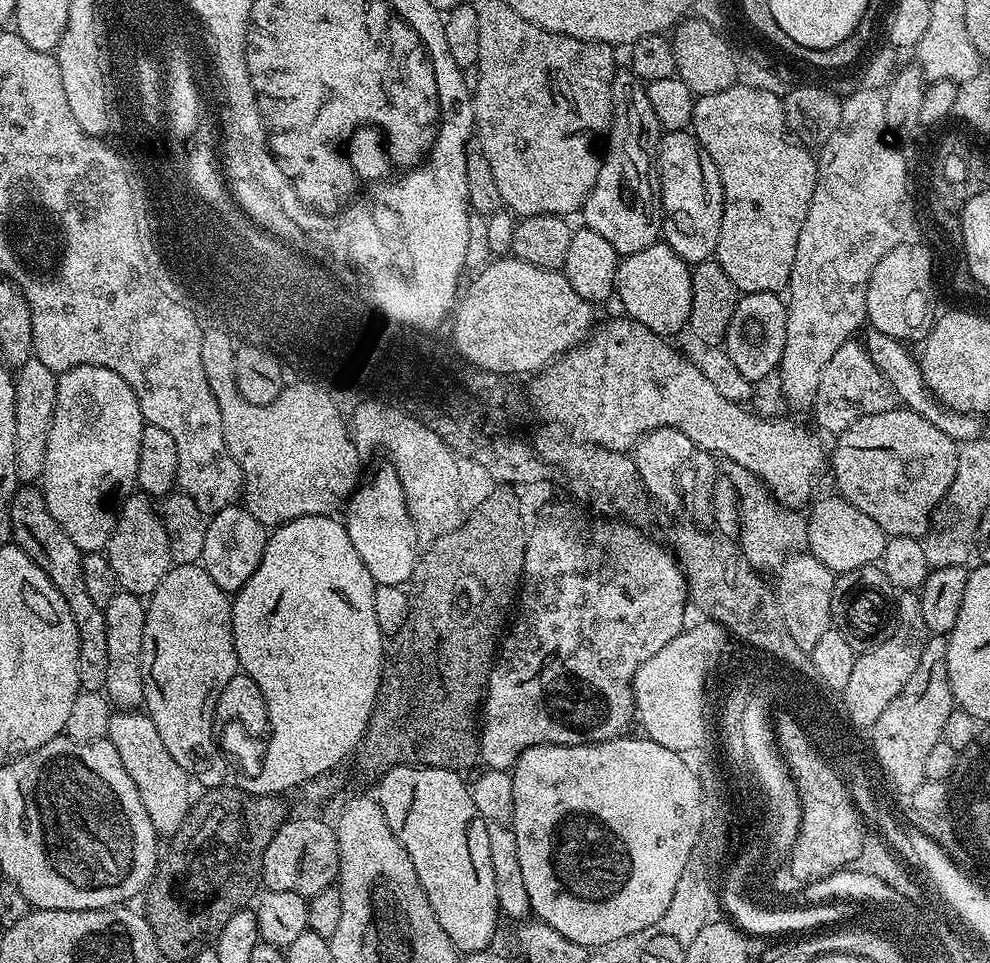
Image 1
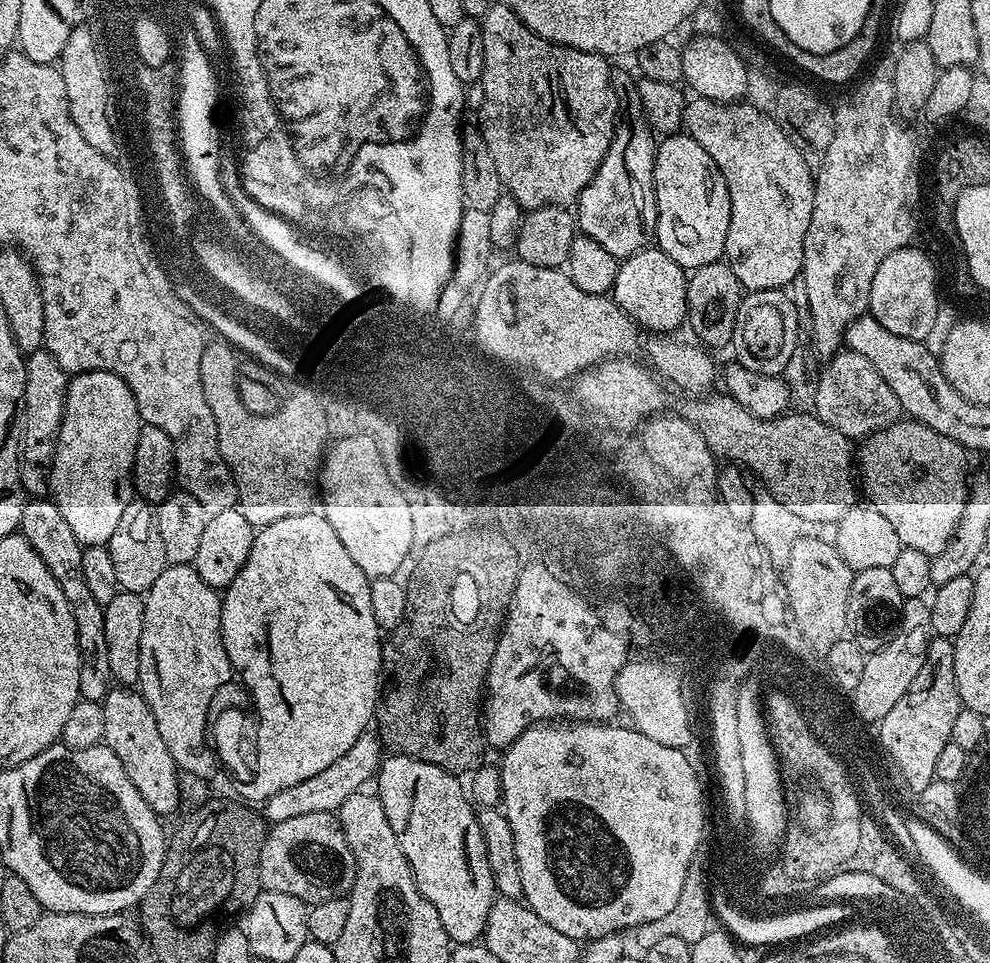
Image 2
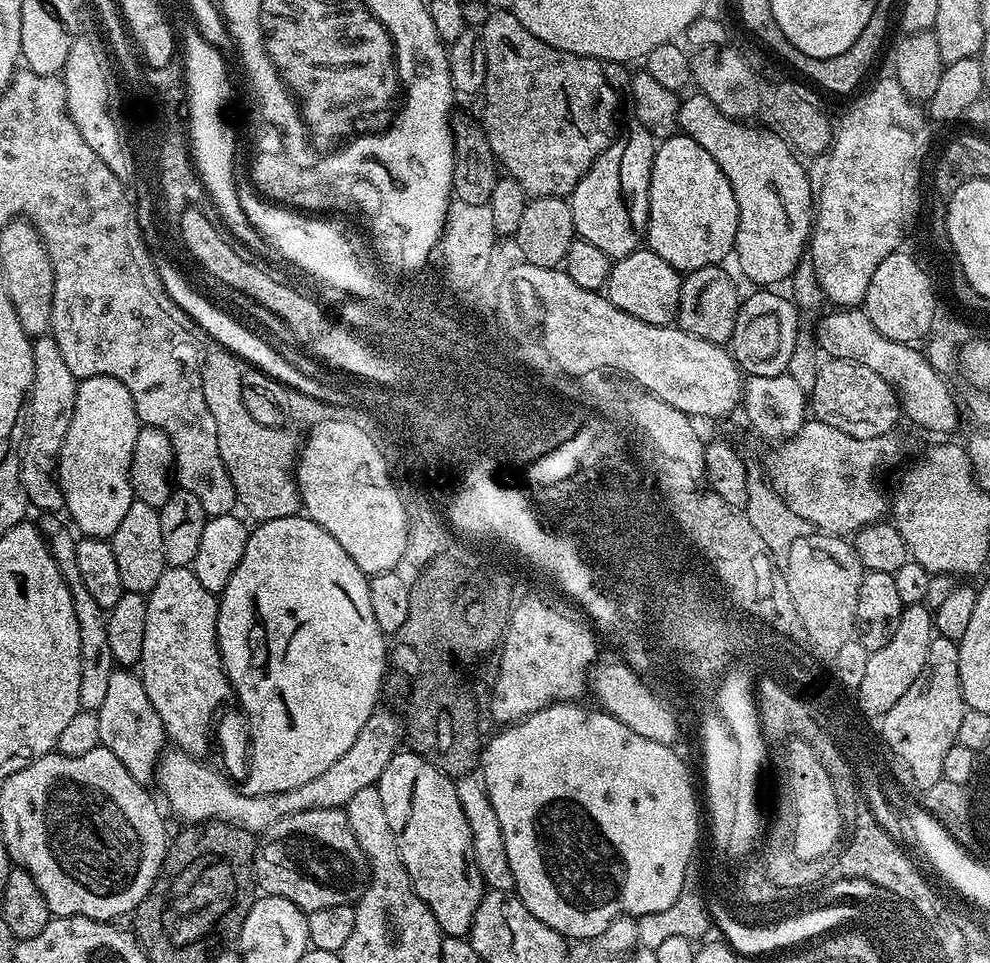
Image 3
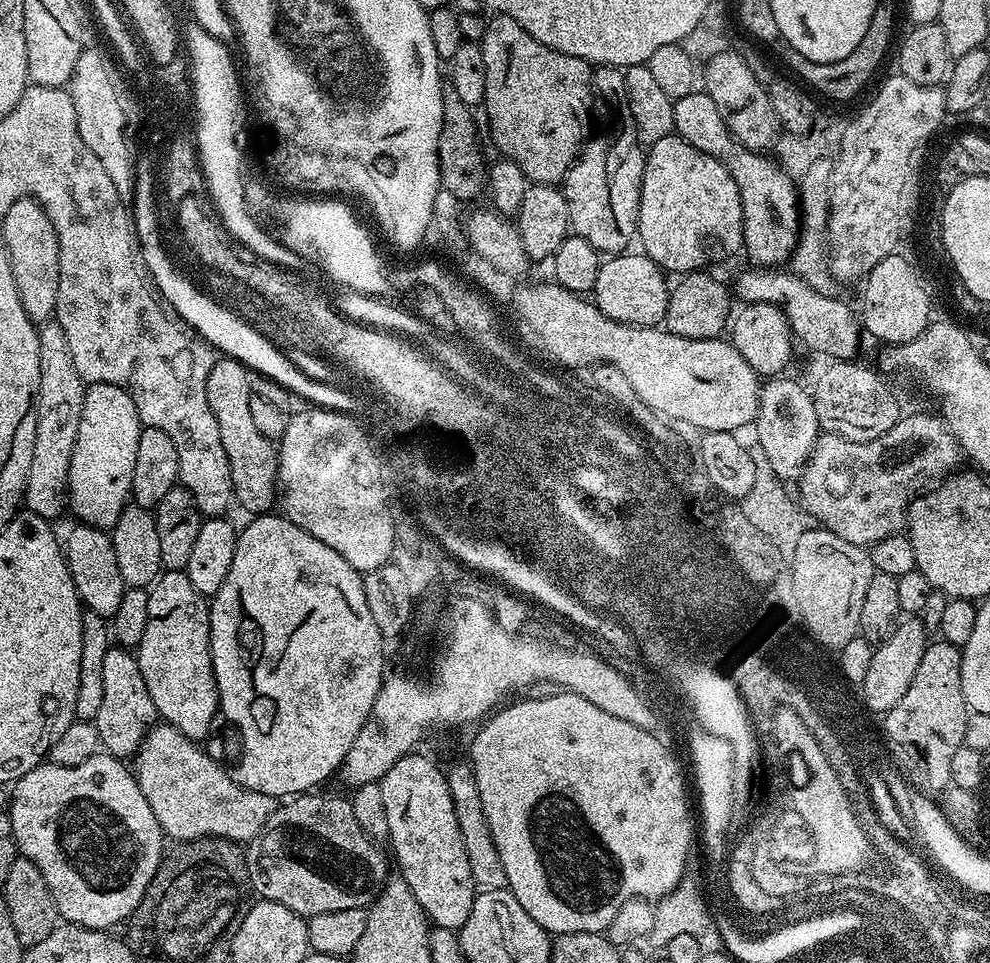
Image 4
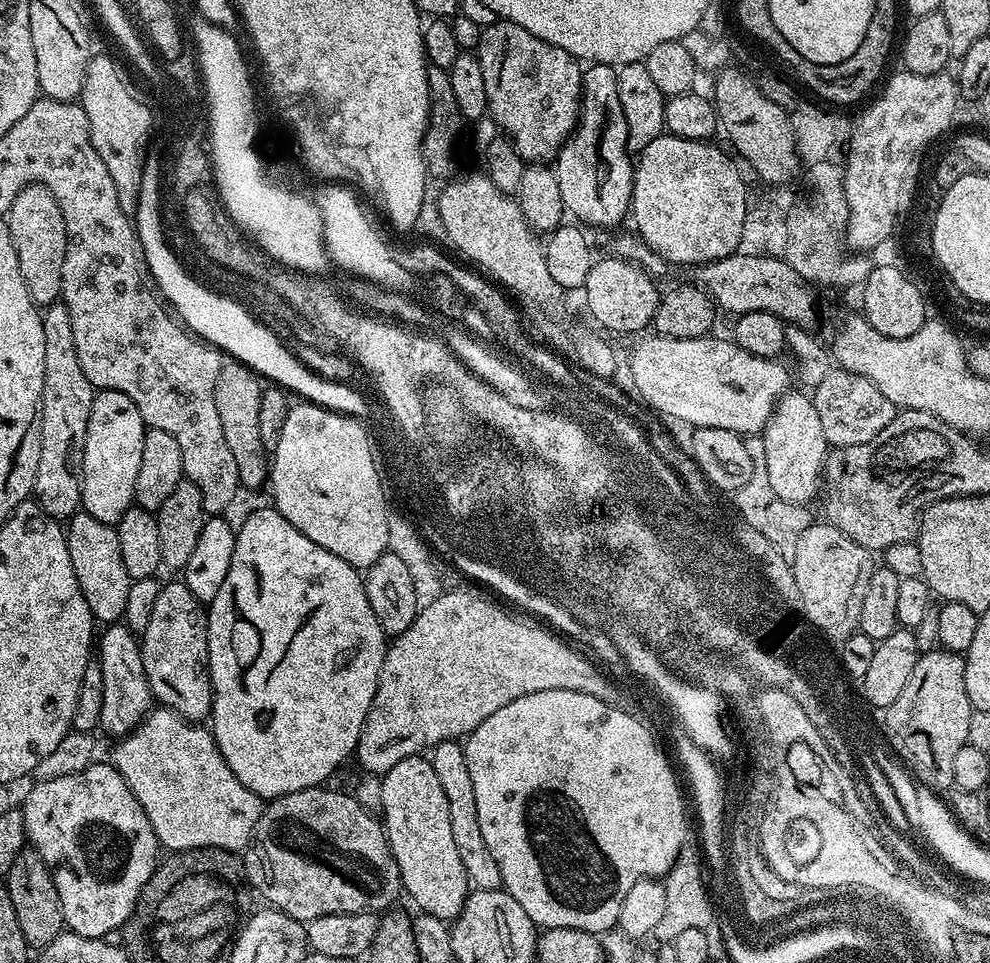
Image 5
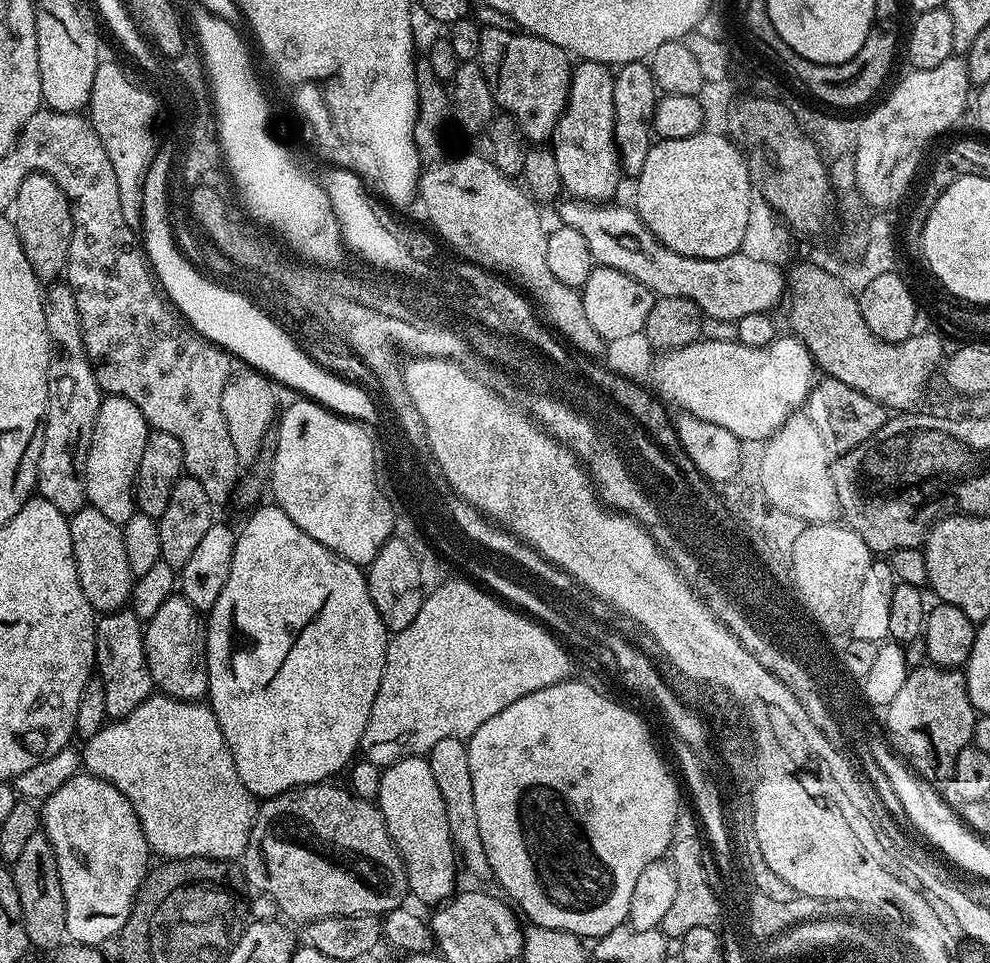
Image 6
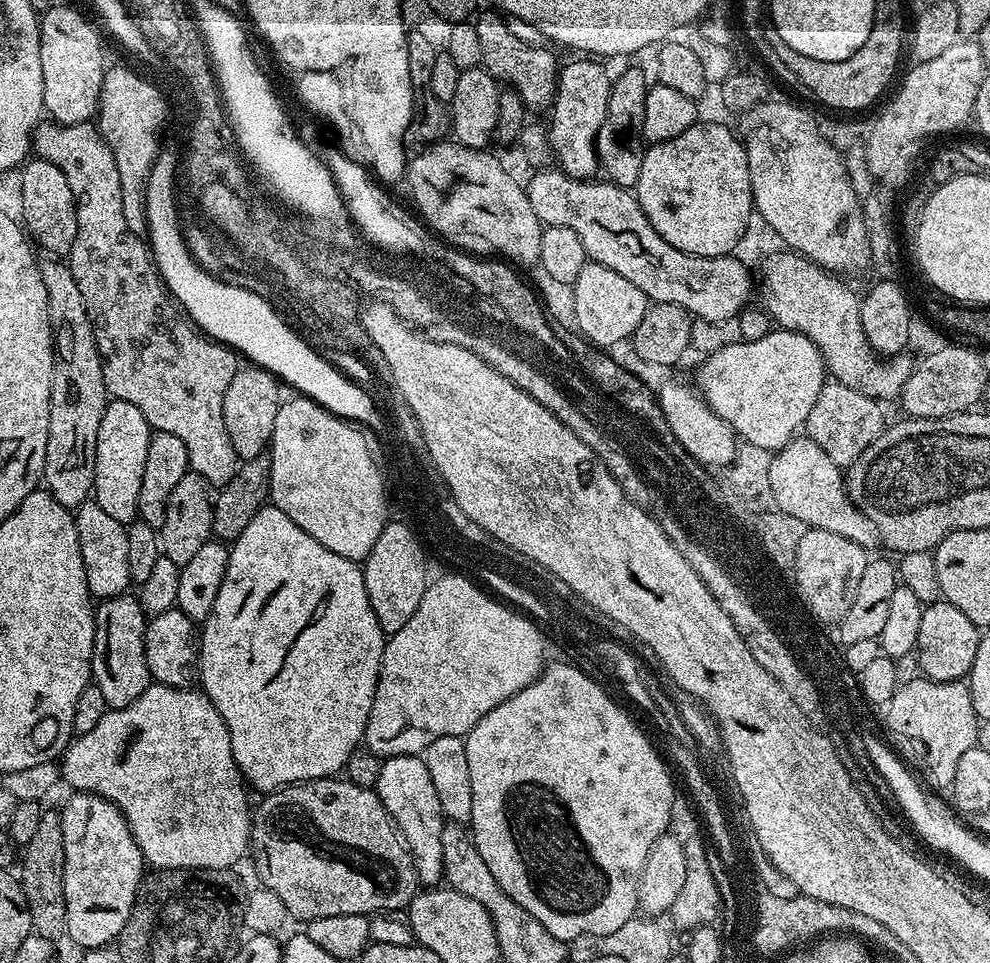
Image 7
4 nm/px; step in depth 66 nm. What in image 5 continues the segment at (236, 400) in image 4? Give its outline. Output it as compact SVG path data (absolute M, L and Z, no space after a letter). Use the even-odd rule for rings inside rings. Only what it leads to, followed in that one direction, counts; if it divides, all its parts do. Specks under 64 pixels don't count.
M229 359L218 370L218 382L214 382L214 406L218 406L218 419L222 422L222 434L230 446L230 455L238 466L241 489L265 487L270 476L270 460L259 441L258 418L248 414L248 384L258 380L257 373L239 360Z

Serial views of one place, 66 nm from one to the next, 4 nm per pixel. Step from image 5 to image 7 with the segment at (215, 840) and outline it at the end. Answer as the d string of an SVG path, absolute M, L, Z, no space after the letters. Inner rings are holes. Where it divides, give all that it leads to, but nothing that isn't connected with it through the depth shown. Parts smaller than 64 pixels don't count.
M152 682L149 683L146 690L142 690L142 694L138 694L138 698L134 698L134 702L130 702L130 706L122 706L121 708L114 708L104 712L101 720L94 725L94 730L86 730L86 734L76 736L75 739L69 743L68 747L64 749L62 757L62 780L65 785L68 783L69 786L72 787L72 790L76 792L92 792L95 796L106 798L111 804L118 806L118 810L126 818L126 822L130 826L130 830L142 850L145 861L147 861L153 869L235 869L237 867L236 863L238 863L243 856L247 857L250 852L253 809L250 807L250 804L248 808L248 796L244 793L246 781L244 777L240 775L239 766L234 762L234 750L230 746L230 730L226 726L222 714L218 714L214 702L209 696L205 696L203 691L192 691L193 689L191 687L175 688L174 686L166 686L165 684Z

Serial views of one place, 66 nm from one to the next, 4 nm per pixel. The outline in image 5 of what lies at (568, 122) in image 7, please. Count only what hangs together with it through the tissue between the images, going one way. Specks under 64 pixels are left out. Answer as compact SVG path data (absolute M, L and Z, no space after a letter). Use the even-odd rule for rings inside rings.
M589 63L580 78L580 118L576 130L554 161L558 190L569 217L592 228L616 228L632 207L634 160L628 151L626 116L618 98L617 69L611 64Z

